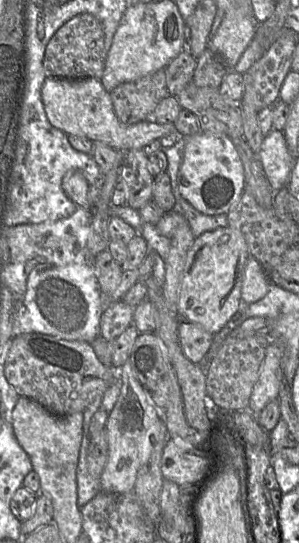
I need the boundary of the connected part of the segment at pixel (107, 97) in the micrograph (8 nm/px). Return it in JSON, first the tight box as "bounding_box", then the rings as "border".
{"bounding_box":[42,77,177,152],"border":[[[47,77],[42,86],[42,101],[47,118],[55,128],[67,135],[102,142],[121,152],[143,149],[150,142],[177,131],[172,123],[160,124],[151,119],[135,124],[121,123],[114,111],[110,92],[96,78],[72,80]]]}

